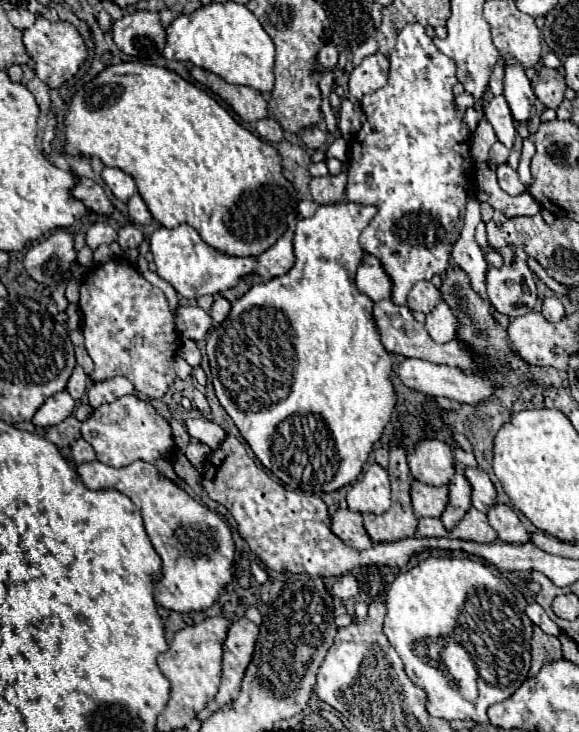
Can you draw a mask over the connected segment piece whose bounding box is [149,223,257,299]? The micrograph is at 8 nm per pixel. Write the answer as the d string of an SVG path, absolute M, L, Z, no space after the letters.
M183 223L175 229L159 227L151 239L151 253L155 257L157 275L163 277L173 285L173 289L183 295L185 299L197 299L203 295L217 295L223 293L239 283L241 277L253 273L257 269L257 257L233 257L215 251L211 245L207 245L199 233Z

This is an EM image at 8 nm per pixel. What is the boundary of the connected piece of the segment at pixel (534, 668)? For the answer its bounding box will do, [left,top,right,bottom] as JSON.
[529,625,557,677]

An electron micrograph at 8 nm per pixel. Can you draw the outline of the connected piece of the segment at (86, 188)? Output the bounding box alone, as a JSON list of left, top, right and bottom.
[71,177,115,215]

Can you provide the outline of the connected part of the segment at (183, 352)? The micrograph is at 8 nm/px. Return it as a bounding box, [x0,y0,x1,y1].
[179,339,201,367]

